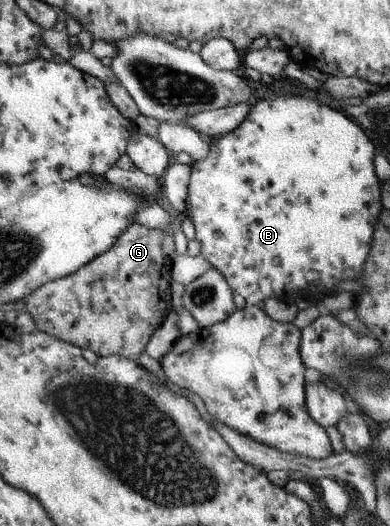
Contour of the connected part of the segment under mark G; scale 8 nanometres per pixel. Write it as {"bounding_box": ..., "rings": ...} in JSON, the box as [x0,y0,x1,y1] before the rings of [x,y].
{"bounding_box":[24,223,171,362],"rings":[[[132,223],[122,232],[110,250],[97,255],[77,271],[53,282],[43,283],[36,291],[24,298],[26,313],[33,319],[33,327],[59,341],[71,343],[89,357],[121,355],[133,362],[144,352],[145,345],[153,331],[165,320],[171,311],[170,265],[161,252],[163,233]]]}

